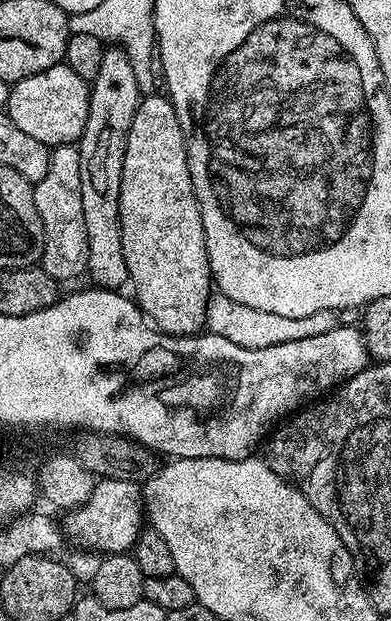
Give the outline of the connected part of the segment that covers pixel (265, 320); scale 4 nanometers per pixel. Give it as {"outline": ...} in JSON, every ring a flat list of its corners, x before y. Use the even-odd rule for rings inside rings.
{"outline":[[213,292,206,307,204,320,207,332,222,335,222,339,230,339,230,343,238,343,238,347,261,349,274,347,278,343,294,343,294,339,314,339,314,335,326,335,326,331,334,331,338,324,337,310,314,311,314,315,306,315,302,319,289,319,286,315,274,315,270,311,258,311,258,307,246,307,246,303,234,303,225,293]]}

